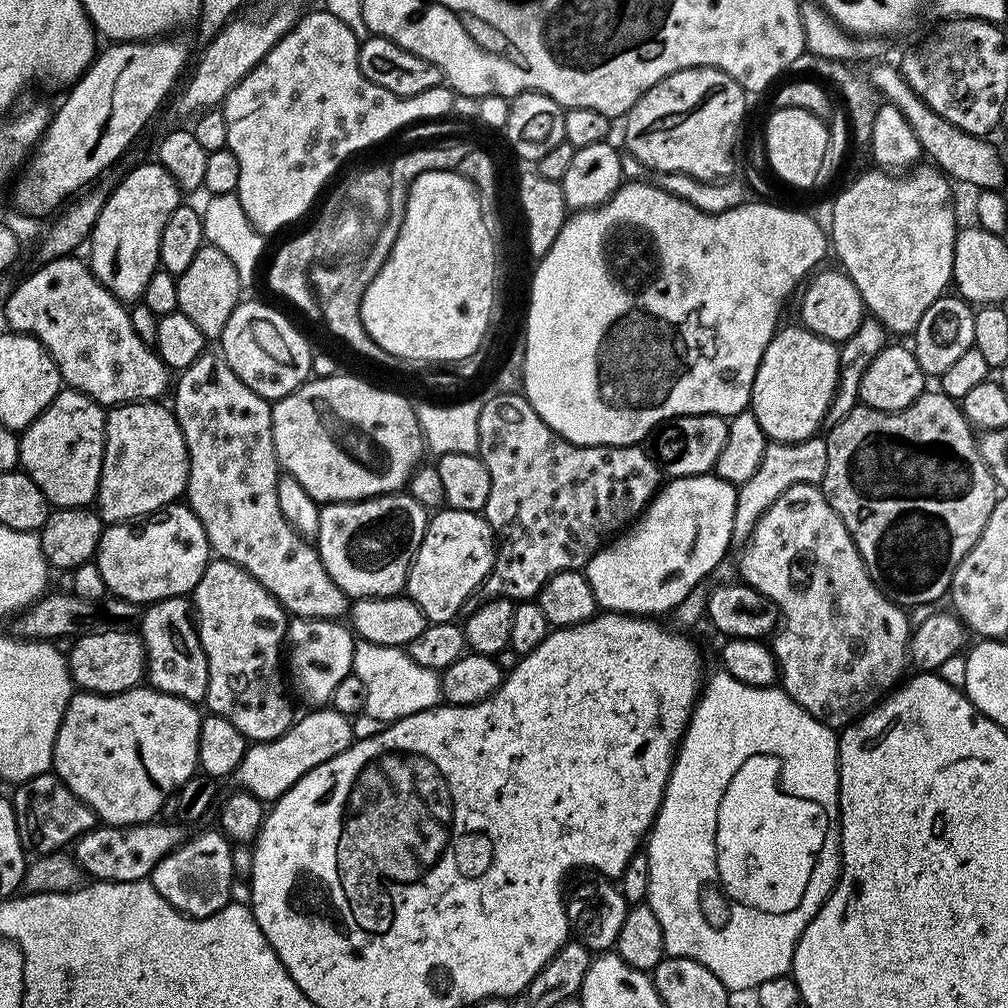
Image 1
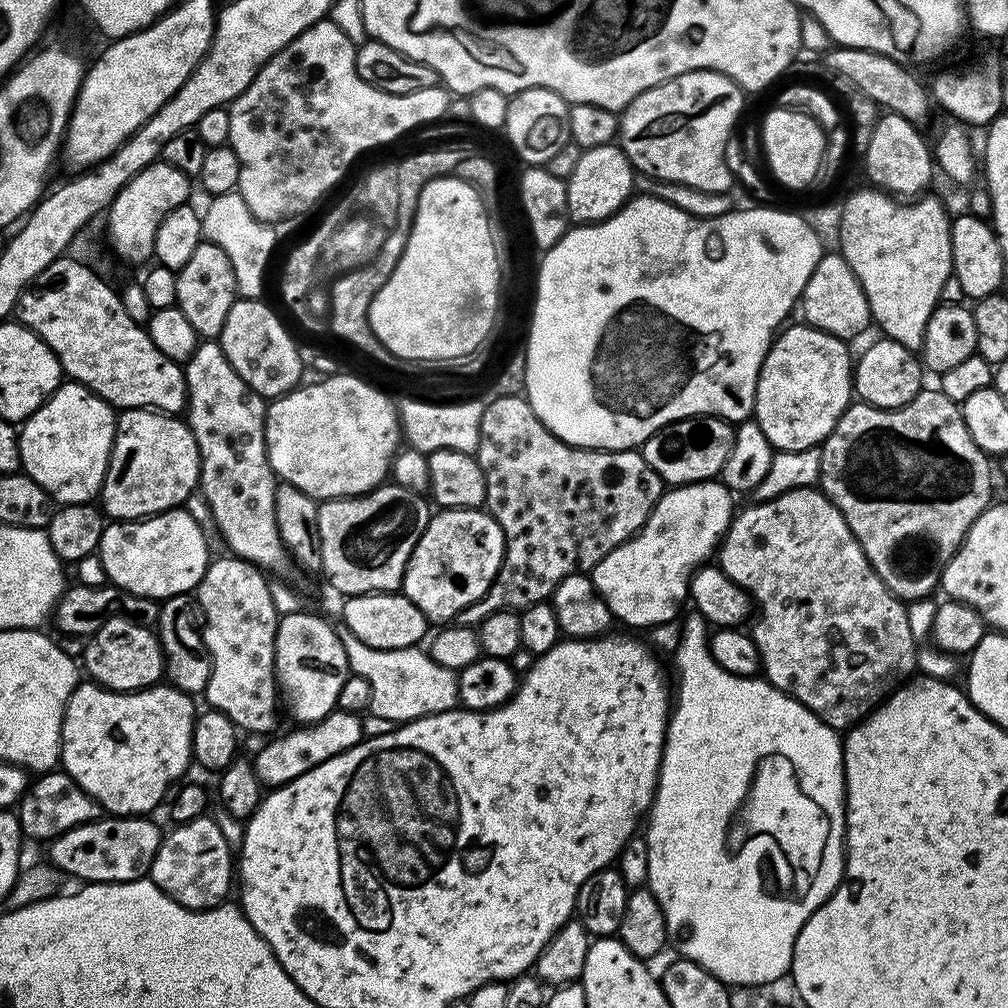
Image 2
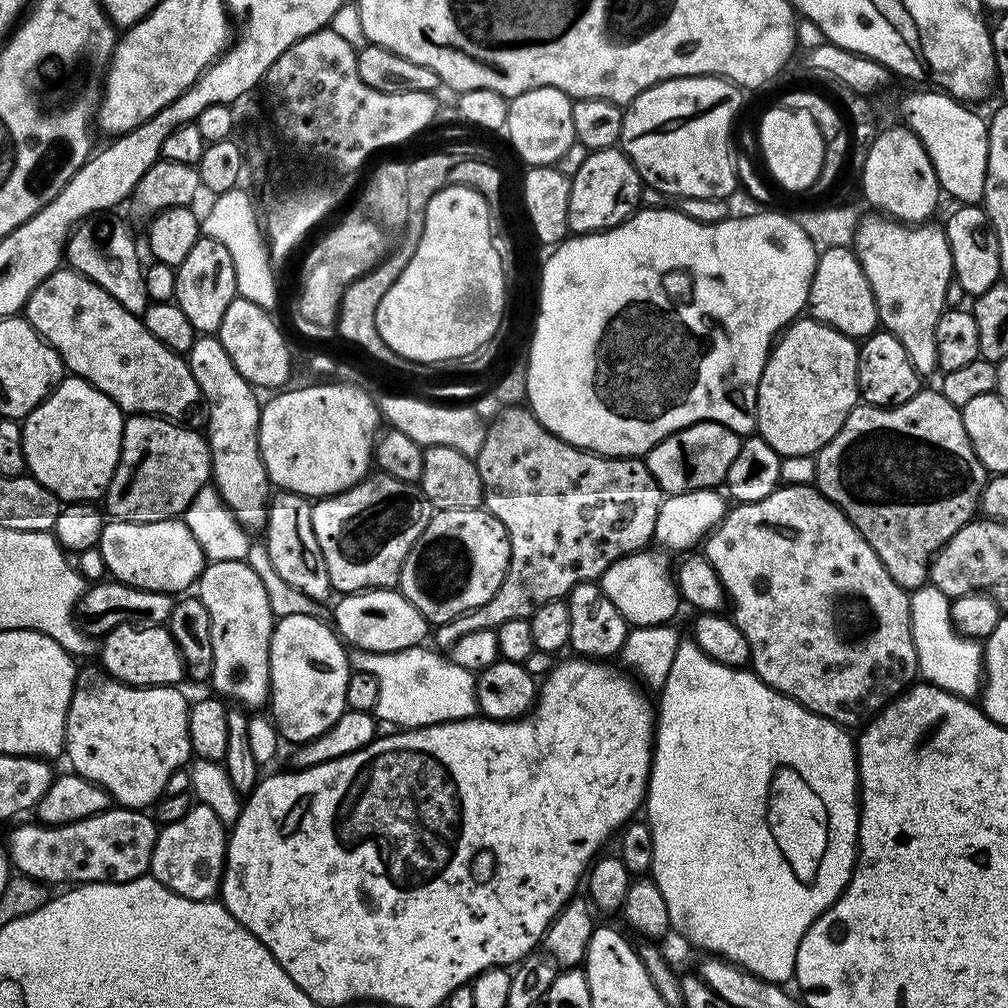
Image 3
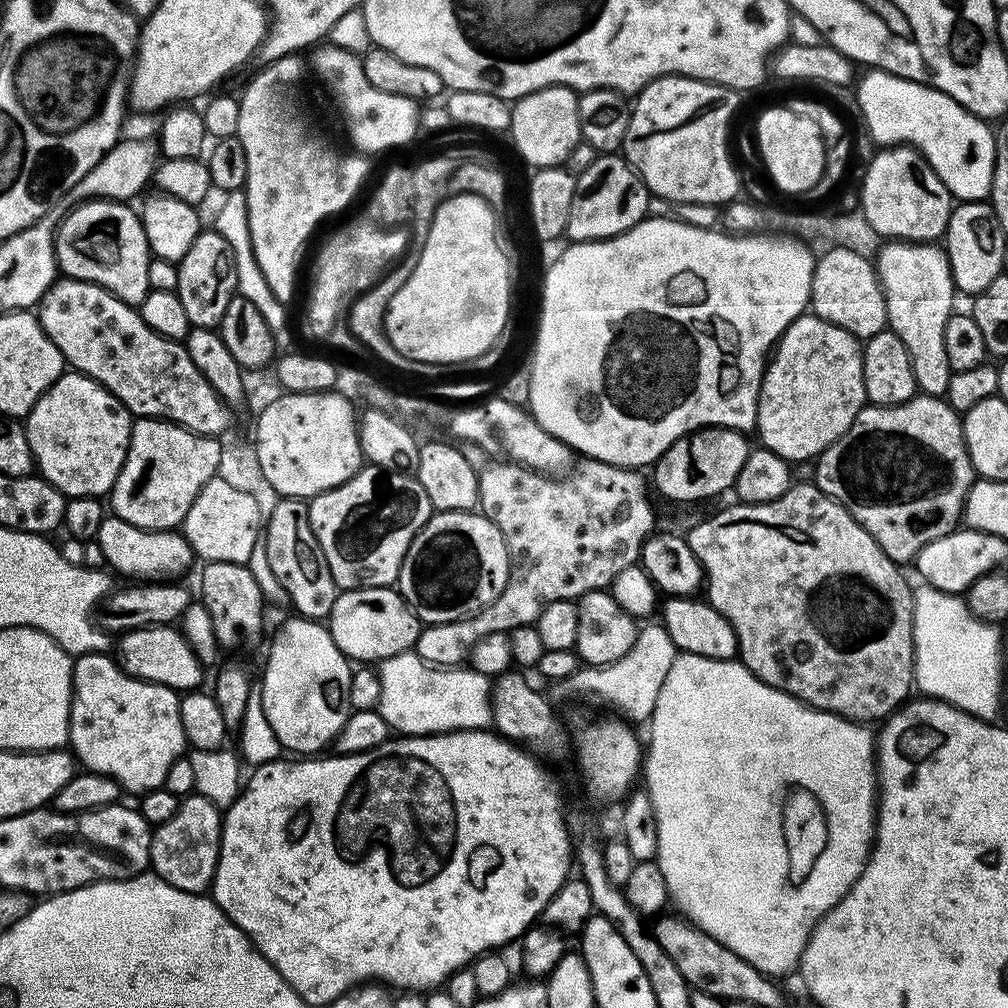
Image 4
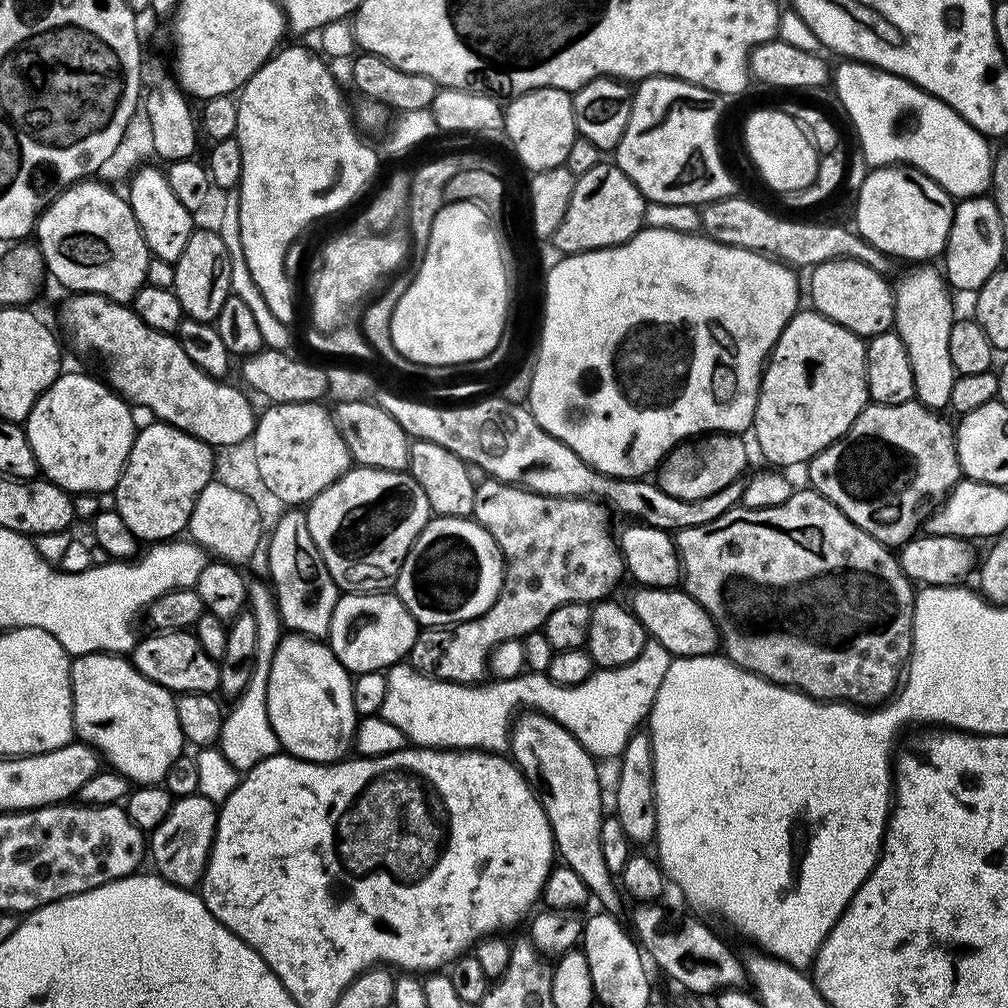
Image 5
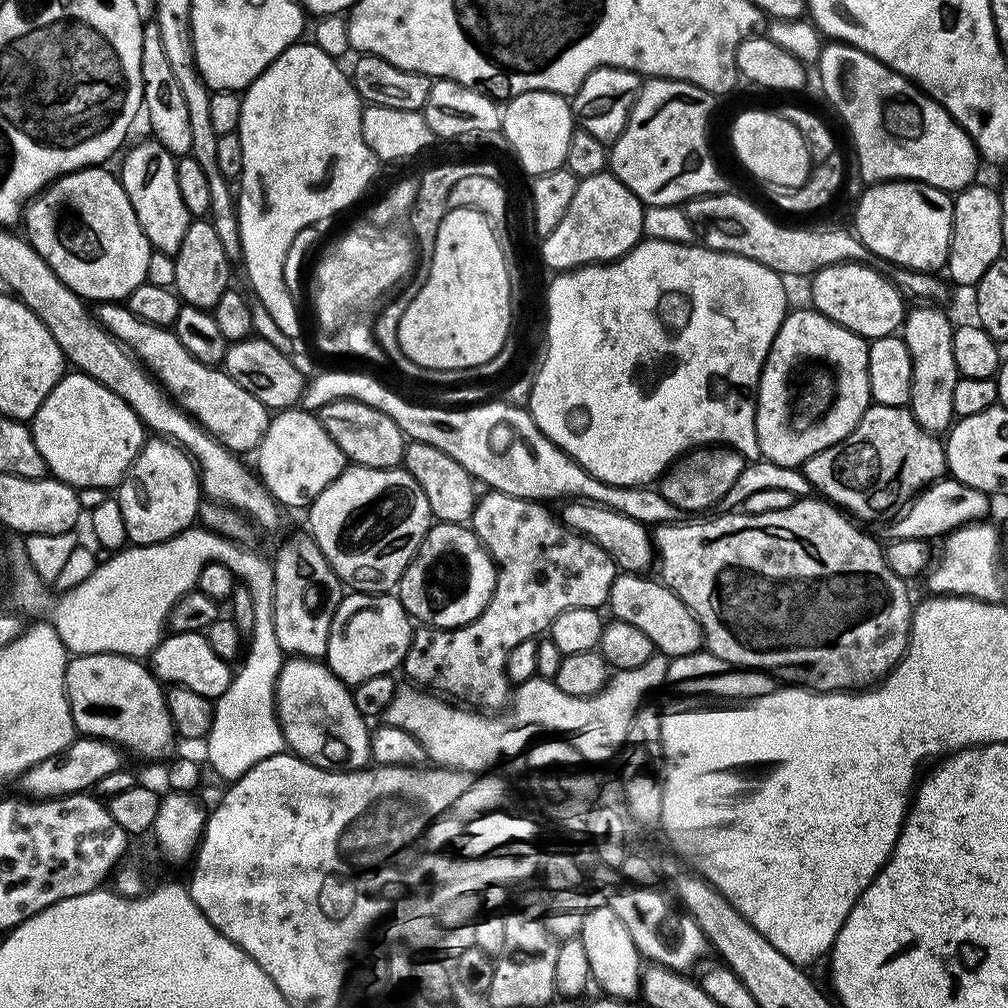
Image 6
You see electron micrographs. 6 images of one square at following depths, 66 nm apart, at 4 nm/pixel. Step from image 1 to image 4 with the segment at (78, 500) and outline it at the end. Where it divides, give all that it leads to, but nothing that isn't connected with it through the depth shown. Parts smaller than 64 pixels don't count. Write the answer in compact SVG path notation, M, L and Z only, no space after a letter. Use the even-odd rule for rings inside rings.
M65 371L43 392L26 417L35 467L66 498L107 497L124 465L133 423L128 409L113 392L107 392L89 376Z

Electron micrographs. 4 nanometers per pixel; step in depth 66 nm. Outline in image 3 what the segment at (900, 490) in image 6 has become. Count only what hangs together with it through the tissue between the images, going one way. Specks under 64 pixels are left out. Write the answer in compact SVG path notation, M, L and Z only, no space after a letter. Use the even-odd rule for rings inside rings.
M940 390L918 391L910 402L895 404L893 408L857 403L842 430L815 453L815 460L815 487L848 515L849 522L860 531L862 538L870 542L874 554L882 558L882 566L886 566L890 578L906 590L922 588L929 583L933 556L977 515L984 486L990 479L978 454L974 454L960 408L948 401Z

